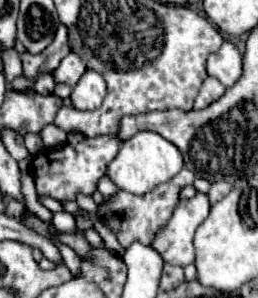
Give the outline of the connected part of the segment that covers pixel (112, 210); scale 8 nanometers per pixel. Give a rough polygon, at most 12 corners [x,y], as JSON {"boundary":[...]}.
{"boundary":[[190,169],[146,195],[118,191],[98,209],[128,249],[166,225]]}

